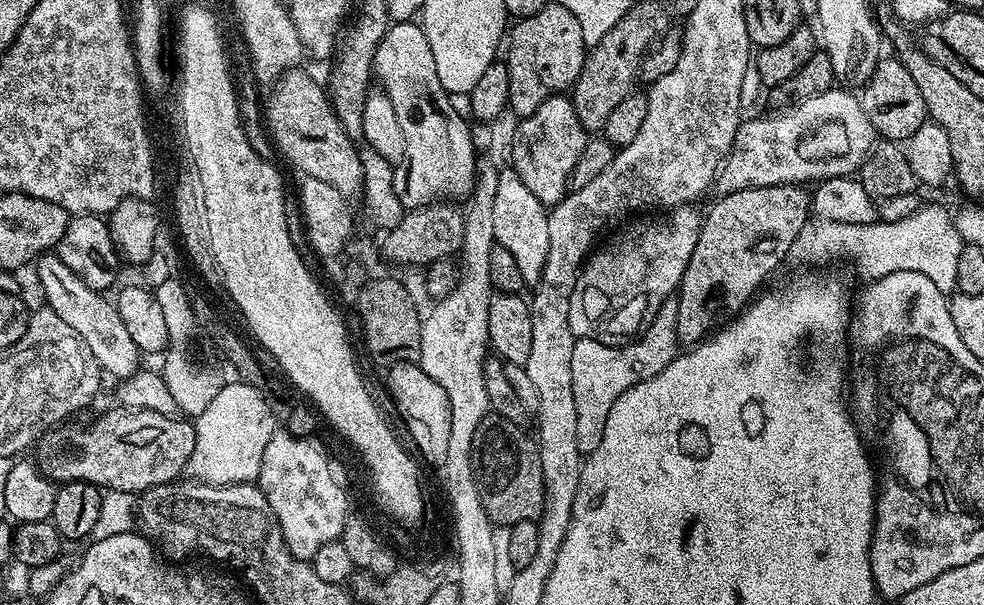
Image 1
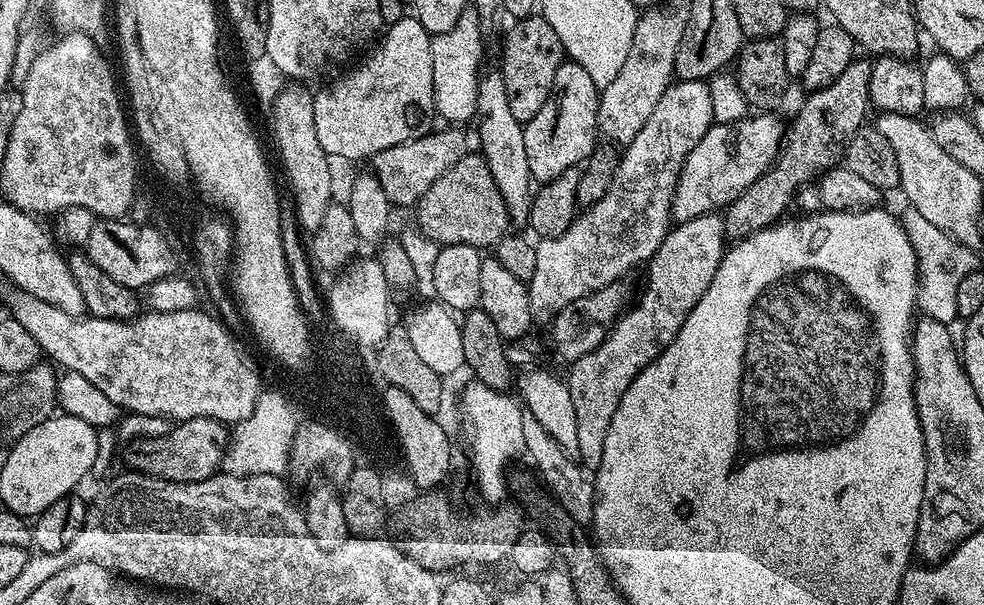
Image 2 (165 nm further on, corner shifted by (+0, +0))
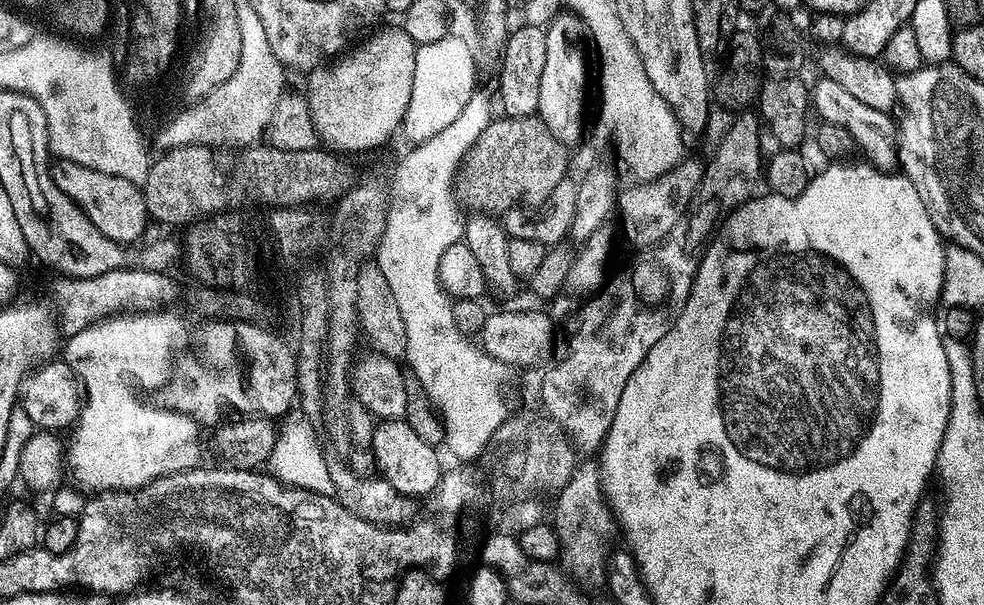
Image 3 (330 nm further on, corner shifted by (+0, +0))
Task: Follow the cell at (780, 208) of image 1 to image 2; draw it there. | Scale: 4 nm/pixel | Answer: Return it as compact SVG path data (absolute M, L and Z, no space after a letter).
M855 59L838 80L834 80L830 86L811 91L806 96L808 98L803 102L793 124L790 124L787 129L785 141L775 163L762 178L758 178L756 182L752 183L733 204L728 205L723 213L724 235L729 241L745 240L753 232L772 227L787 213L784 211L788 207L793 207L798 189L813 183L829 169L835 168L841 163L846 148L852 138L865 125L864 116L870 110L868 100L871 69L872 65L868 60Z

